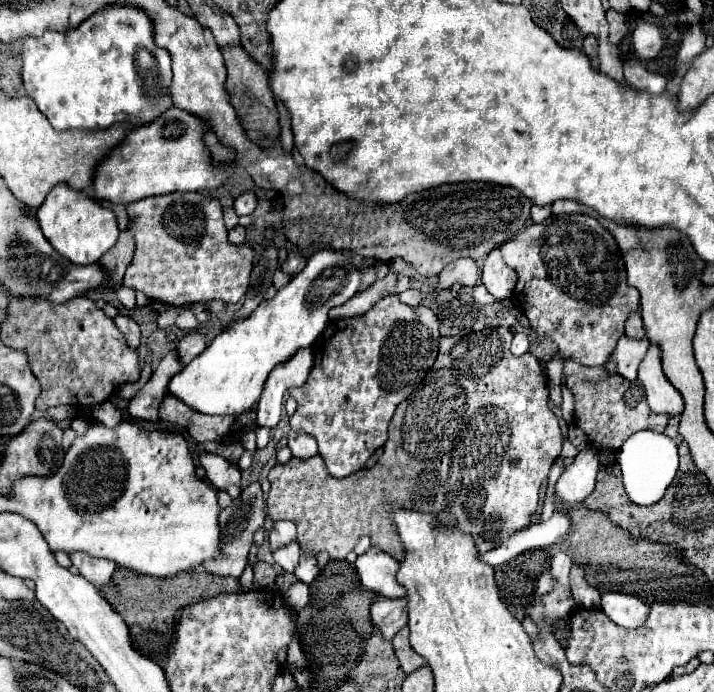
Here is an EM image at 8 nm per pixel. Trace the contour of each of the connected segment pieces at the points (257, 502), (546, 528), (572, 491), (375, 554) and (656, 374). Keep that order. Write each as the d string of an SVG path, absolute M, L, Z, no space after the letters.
M258 482L250 484L246 490L242 490L242 500L246 502L236 502L238 506L228 506L220 512L220 524L222 524L222 552L224 556L204 564L204 570L218 574L218 576L234 576L240 578L244 572L244 566L248 562L248 552L250 546L254 542L254 534L258 528L262 528L264 518L266 518L266 510L264 510L264 496L262 496L262 488Z
M554 512L550 520L540 522L540 524L532 524L530 530L526 528L522 532L516 532L500 548L494 548L486 554L480 554L480 558L492 566L500 566L526 550L546 548L546 546L558 542L560 538L564 538L568 532L570 532L570 518L564 512Z
M586 446L570 466L562 472L560 480L556 482L556 496L562 504L574 506L584 502L596 484L596 474L598 474L600 462L598 462L598 450L592 446Z
M370 546L364 554L356 558L356 570L360 580L368 580L368 590L386 598L404 598L406 590L396 582L398 560Z
M650 344L650 350L638 368L638 380L646 390L648 406L652 412L668 414L670 418L680 418L680 414L684 412L684 400L682 394L668 382L662 372L658 346Z

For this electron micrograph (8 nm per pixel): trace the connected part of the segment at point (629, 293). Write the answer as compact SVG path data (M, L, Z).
M558 214L558 216L548 216L542 224L532 224L532 226L526 226L516 238L504 242L500 246L500 252L502 252L502 258L504 262L514 268L518 272L518 284L516 284L516 298L520 300L522 304L522 310L526 314L526 318L530 320L530 328L532 332L542 340L542 338L550 338L556 342L562 358L566 362L578 362L578 364L584 364L584 366L602 366L610 360L610 352L614 352L616 348L616 342L620 340L620 336L624 334L624 322L628 318L630 312L634 312L640 304L640 296L638 296L638 290L628 286L626 282L626 274L624 274L624 262L620 258L620 250L618 250L618 244L614 240L614 236L610 234L610 230L606 230L594 216L588 216L588 214Z

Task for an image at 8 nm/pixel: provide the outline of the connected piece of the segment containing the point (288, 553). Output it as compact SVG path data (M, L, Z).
M292 542L292 544L288 544L288 546L274 552L274 562L278 566L282 566L284 572L294 574L296 566L298 566L298 560L300 560L300 546L296 542Z

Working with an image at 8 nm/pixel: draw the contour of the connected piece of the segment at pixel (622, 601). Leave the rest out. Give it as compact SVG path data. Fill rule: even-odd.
M606 592L602 594L600 608L608 614L612 622L624 628L638 628L646 620L646 604L640 602L632 594L620 594L620 592Z

